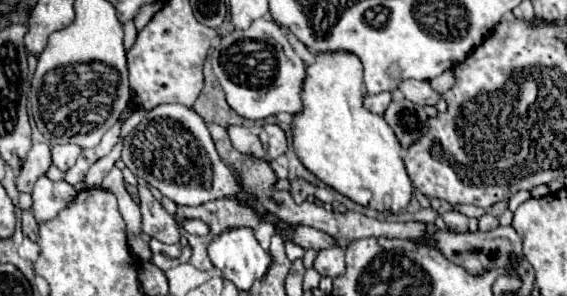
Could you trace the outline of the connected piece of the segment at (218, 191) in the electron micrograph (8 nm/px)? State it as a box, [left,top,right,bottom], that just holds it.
[124,104,242,206]

